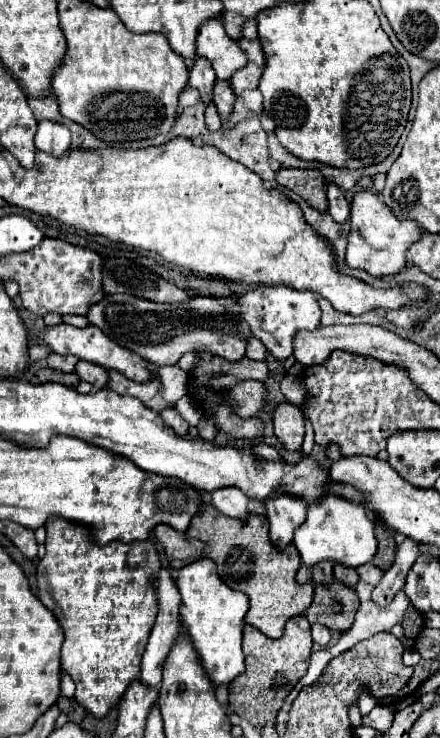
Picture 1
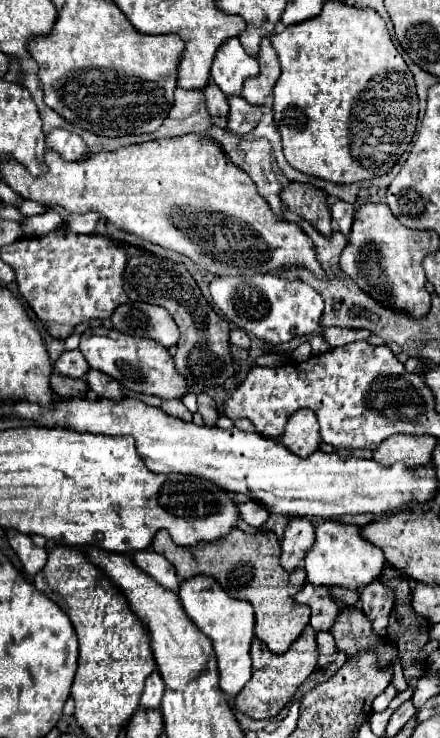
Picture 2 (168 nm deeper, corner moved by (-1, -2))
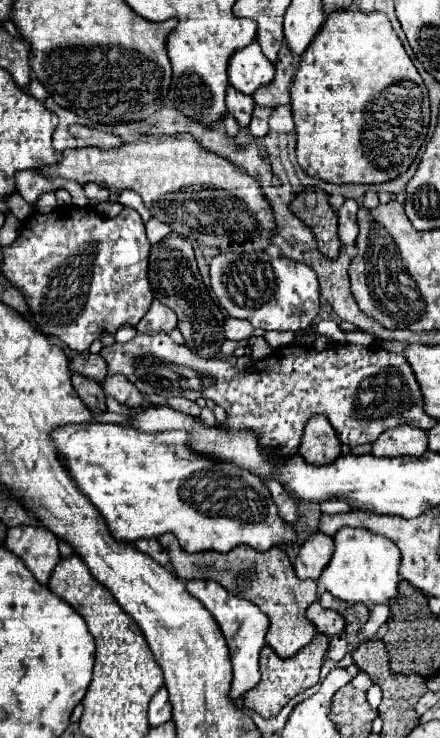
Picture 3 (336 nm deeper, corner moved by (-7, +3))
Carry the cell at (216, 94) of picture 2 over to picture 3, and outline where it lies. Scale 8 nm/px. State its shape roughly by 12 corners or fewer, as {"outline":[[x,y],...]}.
{"outline":[[228,87],[228,113],[246,129],[254,101]]}

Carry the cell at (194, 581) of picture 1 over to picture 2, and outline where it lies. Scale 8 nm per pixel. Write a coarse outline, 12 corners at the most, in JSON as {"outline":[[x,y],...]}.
{"outline":[[212,576],[180,584],[188,618],[212,640],[220,688],[250,680],[254,610]]}

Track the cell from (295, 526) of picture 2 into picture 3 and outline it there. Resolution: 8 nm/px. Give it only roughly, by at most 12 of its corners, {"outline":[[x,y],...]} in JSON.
{"outline":[[312,533],[300,547],[294,571],[318,579],[334,553],[334,539]]}

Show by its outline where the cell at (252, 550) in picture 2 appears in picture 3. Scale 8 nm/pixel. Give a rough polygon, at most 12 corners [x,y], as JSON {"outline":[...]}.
{"outline":[[158,537],[180,579],[212,579],[268,615],[282,659],[316,635],[306,609],[316,581],[298,579],[280,547],[186,553]]}

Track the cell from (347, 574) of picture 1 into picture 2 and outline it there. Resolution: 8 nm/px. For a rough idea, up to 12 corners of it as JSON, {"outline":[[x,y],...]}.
{"outline":[[332,586],[330,594],[340,606],[354,606],[360,592]]}

